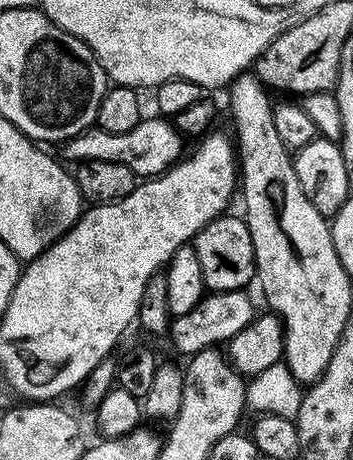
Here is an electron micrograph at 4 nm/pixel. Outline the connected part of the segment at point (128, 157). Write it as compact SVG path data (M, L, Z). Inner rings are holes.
M144 118L133 130L125 130L125 134L109 134L98 126L92 126L86 132L62 141L62 159L82 162L96 160L97 162L121 162L121 166L129 166L137 178L154 178L163 175L168 168L184 155L184 137L179 135L174 123L167 118Z

